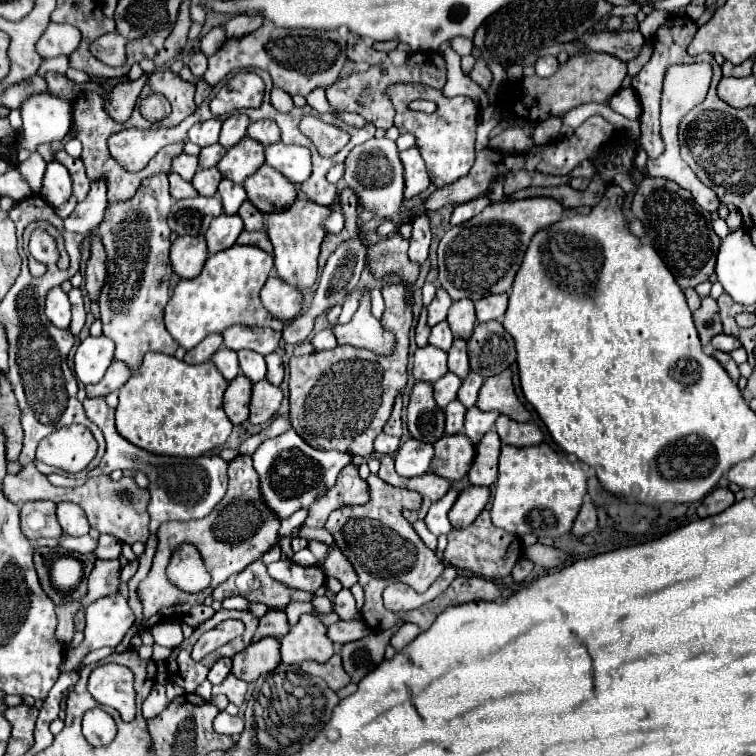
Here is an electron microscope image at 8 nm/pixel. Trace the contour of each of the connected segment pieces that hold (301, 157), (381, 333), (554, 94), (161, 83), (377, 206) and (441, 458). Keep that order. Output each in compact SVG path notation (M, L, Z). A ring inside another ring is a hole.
M283 142L265 146L265 164L279 170L293 184L301 184L311 174L311 152L303 146L287 146Z
M363 294L357 312L349 324L337 324L335 336L339 344L351 344L357 348L369 348L377 354L389 354L393 348L393 336L371 314L371 296Z
M589 52L581 56L571 56L565 64L559 66L559 70L549 78L529 78L527 90L535 92L539 104L551 114L551 116L563 116L575 106L581 106L585 102L607 102L619 88L623 78L627 76L627 64L619 58L613 58L603 52Z
M155 70L149 76L145 88L141 90L141 96L137 102L141 102L145 96L149 96L153 92L161 92L171 102L171 114L161 122L165 128L183 122L187 116L191 116L195 112L195 102L193 102L195 86L181 80L171 70Z
M371 138L353 148L353 152L345 160L345 176L347 186L355 190L361 204L367 210L373 210L379 218L391 218L401 210L403 204L403 166L399 160L397 144L387 138Z
M465 434L443 436L433 446L435 446L435 456L431 462L433 474L457 482L469 472L475 456L475 446L471 444L471 440L467 440Z

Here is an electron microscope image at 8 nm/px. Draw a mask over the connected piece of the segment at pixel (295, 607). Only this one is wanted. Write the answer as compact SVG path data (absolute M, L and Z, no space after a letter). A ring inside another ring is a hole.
M291 602L291 604L289 604L287 608L283 608L283 610L285 610L287 620L289 620L291 626L299 620L301 614L305 614L305 612L315 612L313 604L309 604L309 602Z

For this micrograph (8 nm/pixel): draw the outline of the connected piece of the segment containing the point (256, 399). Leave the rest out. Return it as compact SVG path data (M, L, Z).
M261 380L253 384L251 390L251 424L265 424L281 406L283 392L279 386L273 386L269 380Z

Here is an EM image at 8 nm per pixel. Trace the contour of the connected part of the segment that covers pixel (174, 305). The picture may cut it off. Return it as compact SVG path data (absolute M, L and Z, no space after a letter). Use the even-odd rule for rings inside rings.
M231 246L211 254L197 278L181 280L165 308L165 324L171 336L185 348L195 348L207 334L223 332L229 326L267 326L281 332L283 322L275 320L263 308L259 290L273 268L273 256L257 246Z

